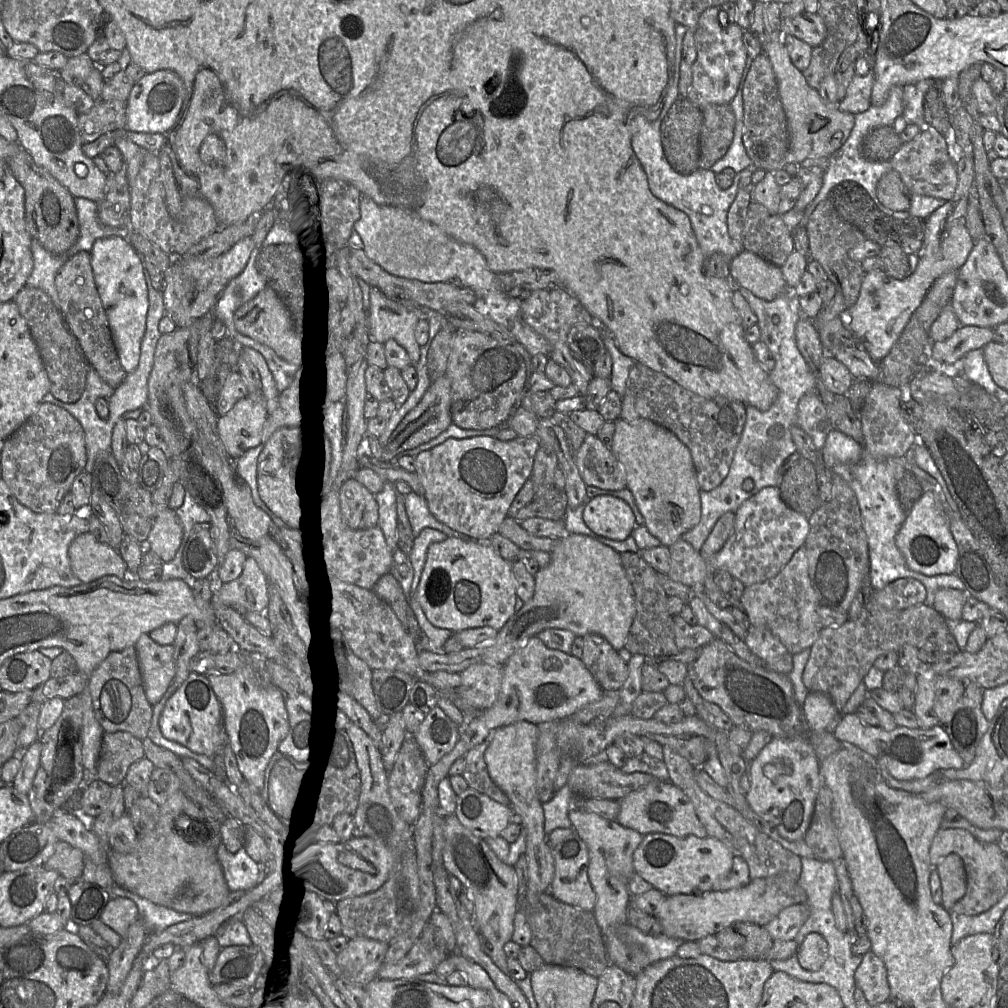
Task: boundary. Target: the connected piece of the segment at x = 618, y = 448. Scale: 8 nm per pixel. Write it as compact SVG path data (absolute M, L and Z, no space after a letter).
M648 419L615 420L615 433L611 450L621 464L626 487L632 492L636 505L644 517L644 525L661 545L670 547L687 531L696 526L701 517L700 487L688 447L670 430Z

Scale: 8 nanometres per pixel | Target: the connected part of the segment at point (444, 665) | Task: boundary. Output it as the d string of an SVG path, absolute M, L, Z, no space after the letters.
M567 533L558 539L550 556L550 563L535 575L534 596L507 621L494 639L456 653L418 649L419 665L427 672L450 673L461 673L475 664L503 665L529 638L548 628L570 630L582 637L598 634L615 650L622 649L636 615L636 604L620 553L593 537Z

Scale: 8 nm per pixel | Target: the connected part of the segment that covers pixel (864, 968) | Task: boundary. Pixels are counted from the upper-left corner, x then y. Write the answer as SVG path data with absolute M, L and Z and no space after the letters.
M872 950L862 956L854 978L856 986L862 990L870 1006L889 1000L890 986L886 966Z

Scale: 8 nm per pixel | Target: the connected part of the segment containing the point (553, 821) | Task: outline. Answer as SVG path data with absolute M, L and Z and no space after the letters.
M566 784L554 793L550 801L542 803L544 831L547 836L557 828L572 828L568 813L574 809L576 796L579 795Z

